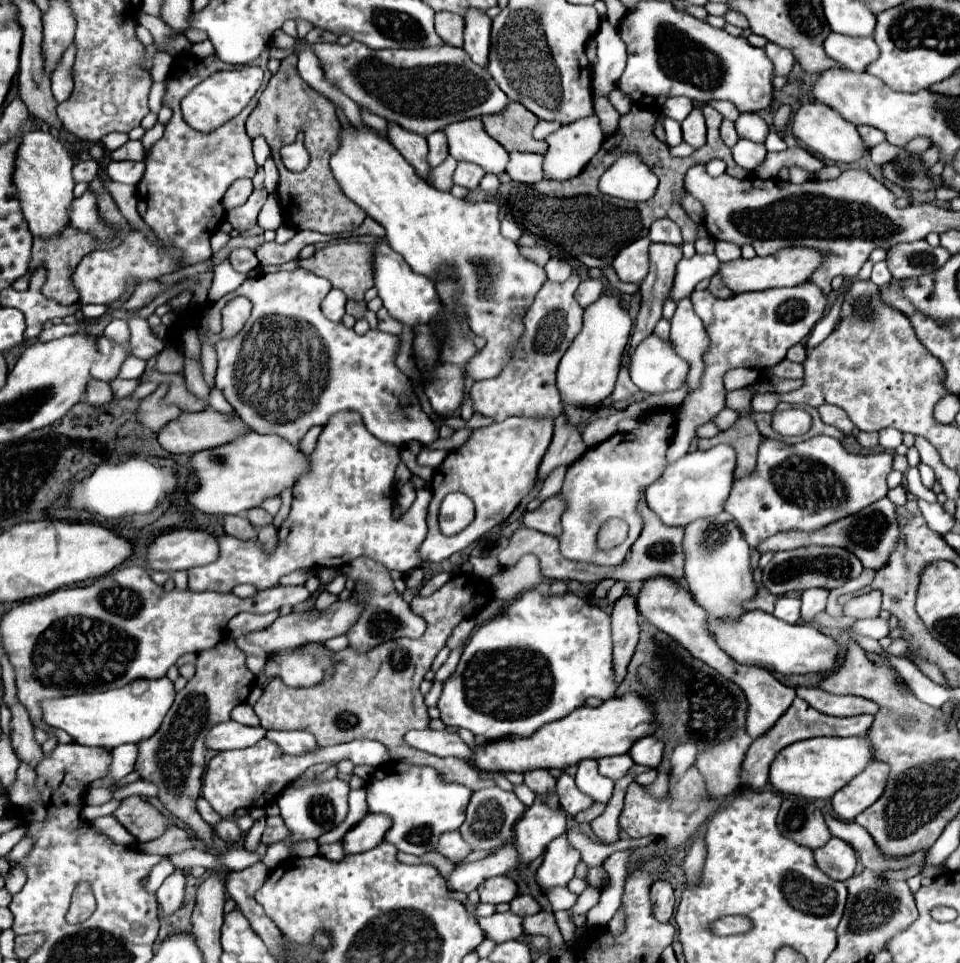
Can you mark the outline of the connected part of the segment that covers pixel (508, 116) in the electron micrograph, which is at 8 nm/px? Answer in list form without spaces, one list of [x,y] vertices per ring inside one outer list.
[[[510,101],[504,111],[494,115],[480,117],[486,133],[496,139],[508,153],[512,151],[526,151],[526,153],[540,153],[548,151],[546,141],[536,141],[532,137],[536,117],[524,105]]]

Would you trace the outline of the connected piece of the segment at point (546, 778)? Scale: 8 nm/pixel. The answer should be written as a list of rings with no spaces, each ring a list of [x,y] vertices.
[[[546,769],[526,771],[524,783],[536,793],[536,795],[552,795],[556,791],[556,779]]]

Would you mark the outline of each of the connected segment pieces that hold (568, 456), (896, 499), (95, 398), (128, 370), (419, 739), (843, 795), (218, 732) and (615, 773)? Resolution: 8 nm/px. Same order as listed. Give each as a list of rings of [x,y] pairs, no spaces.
[[[562,413],[554,421],[554,439],[546,451],[546,457],[542,459],[538,477],[544,479],[558,465],[570,465],[578,461],[584,453],[586,453],[586,445],[582,441],[580,431],[576,429],[576,425],[568,423],[566,415]]]
[[[899,485],[896,488],[889,489],[887,497],[892,501],[897,507],[904,505],[907,502],[907,490]]]
[[[90,379],[88,387],[86,387],[86,401],[94,407],[106,405],[112,399],[112,389],[106,381],[98,381],[98,379]]]
[[[128,357],[120,369],[120,377],[122,379],[138,379],[144,373],[146,361],[138,359],[138,357]]]
[[[422,729],[422,731],[408,731],[404,741],[412,745],[414,749],[426,751],[436,757],[460,757],[468,759],[472,755],[470,747],[450,731],[432,731],[432,729]]]
[[[870,763],[860,775],[850,779],[834,797],[832,797],[832,811],[842,821],[854,821],[858,813],[870,807],[880,795],[886,785],[886,765]]]
[[[236,721],[228,723],[218,723],[214,725],[206,739],[204,745],[210,751],[226,751],[226,749],[246,749],[258,743],[264,737],[266,729],[264,727],[246,727]]]
[[[616,755],[616,757],[602,757],[598,761],[598,773],[612,779],[612,781],[618,781],[620,777],[626,775],[626,771],[632,767],[634,763],[630,761],[628,755]]]

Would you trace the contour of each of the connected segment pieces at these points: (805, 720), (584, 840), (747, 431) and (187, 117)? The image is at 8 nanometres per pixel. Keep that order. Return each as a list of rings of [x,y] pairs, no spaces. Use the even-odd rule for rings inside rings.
[[[800,697],[794,699],[794,703],[786,709],[786,713],[776,721],[774,727],[770,727],[764,735],[754,739],[750,749],[746,751],[746,757],[740,767],[740,787],[752,787],[754,791],[764,789],[768,783],[768,767],[770,761],[776,757],[776,753],[796,741],[812,739],[812,737],[850,737],[850,735],[864,735],[866,729],[872,725],[874,717],[870,715],[858,715],[858,717],[830,717],[824,713],[818,713],[816,709],[810,709],[806,701]]]
[[[579,828],[567,831],[567,837],[570,844],[580,851],[582,860],[588,866],[601,866],[612,853],[645,847],[656,840],[656,837],[651,835],[640,839],[620,839],[613,844],[606,845],[592,842]]]
[[[740,417],[728,431],[720,431],[712,439],[698,439],[698,449],[704,451],[704,449],[710,449],[710,447],[720,445],[720,443],[728,443],[730,447],[734,447],[736,457],[738,457],[734,479],[738,481],[746,475],[754,473],[756,453],[758,453],[760,441],[762,441],[762,435],[758,433],[754,421],[748,417]]]
[[[246,65],[244,69],[238,71],[218,71],[204,79],[200,85],[196,85],[184,99],[182,99],[182,115],[184,121],[202,133],[214,131],[232,117],[236,117],[254,97],[262,83],[262,69],[256,65]]]

